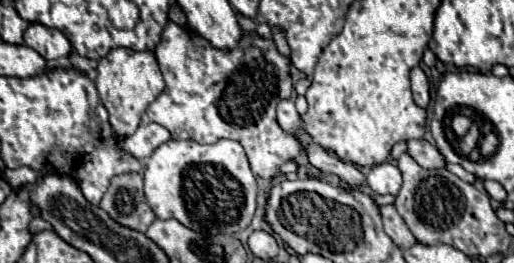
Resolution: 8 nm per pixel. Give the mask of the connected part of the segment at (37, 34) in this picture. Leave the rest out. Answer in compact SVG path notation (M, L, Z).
M31 23L29 29L25 31L23 39L25 39L27 47L35 49L47 61L65 59L71 53L71 43L67 41L67 37L61 31L49 29L39 23Z

